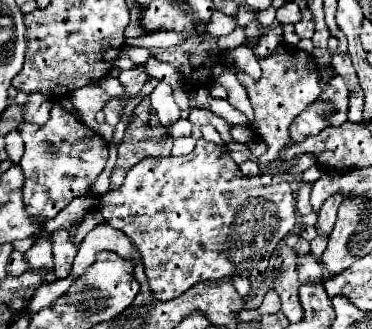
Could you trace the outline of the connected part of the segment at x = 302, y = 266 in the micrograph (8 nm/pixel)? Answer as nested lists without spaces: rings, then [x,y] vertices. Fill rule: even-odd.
[[[308,253],[308,257],[298,257],[298,273],[300,273],[300,281],[304,279],[312,281],[324,277],[324,267],[312,253]]]

